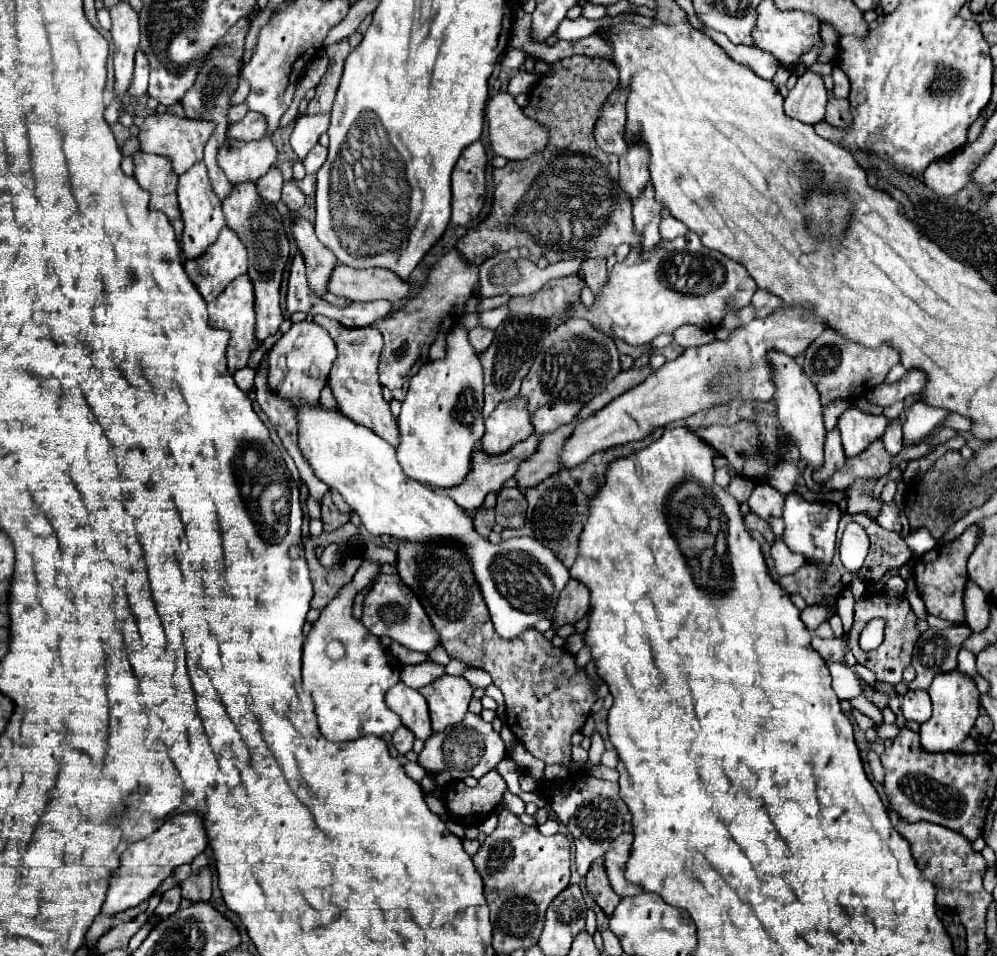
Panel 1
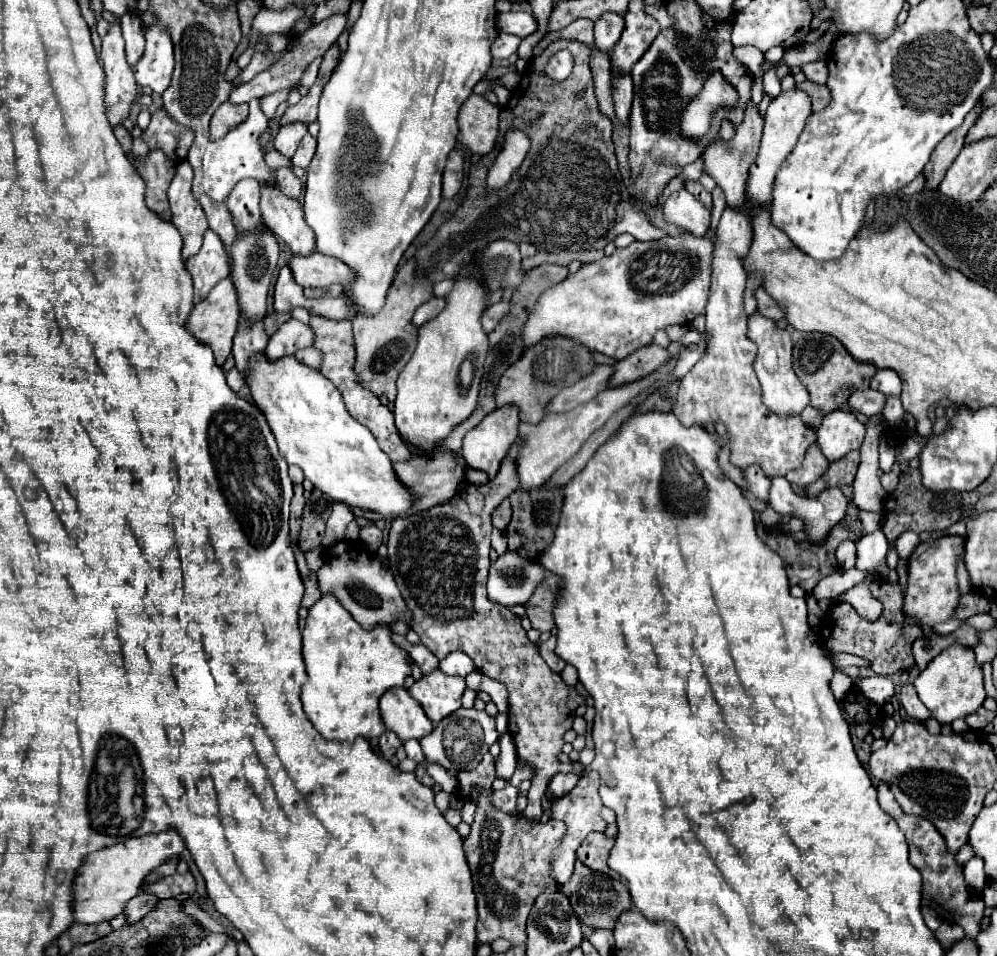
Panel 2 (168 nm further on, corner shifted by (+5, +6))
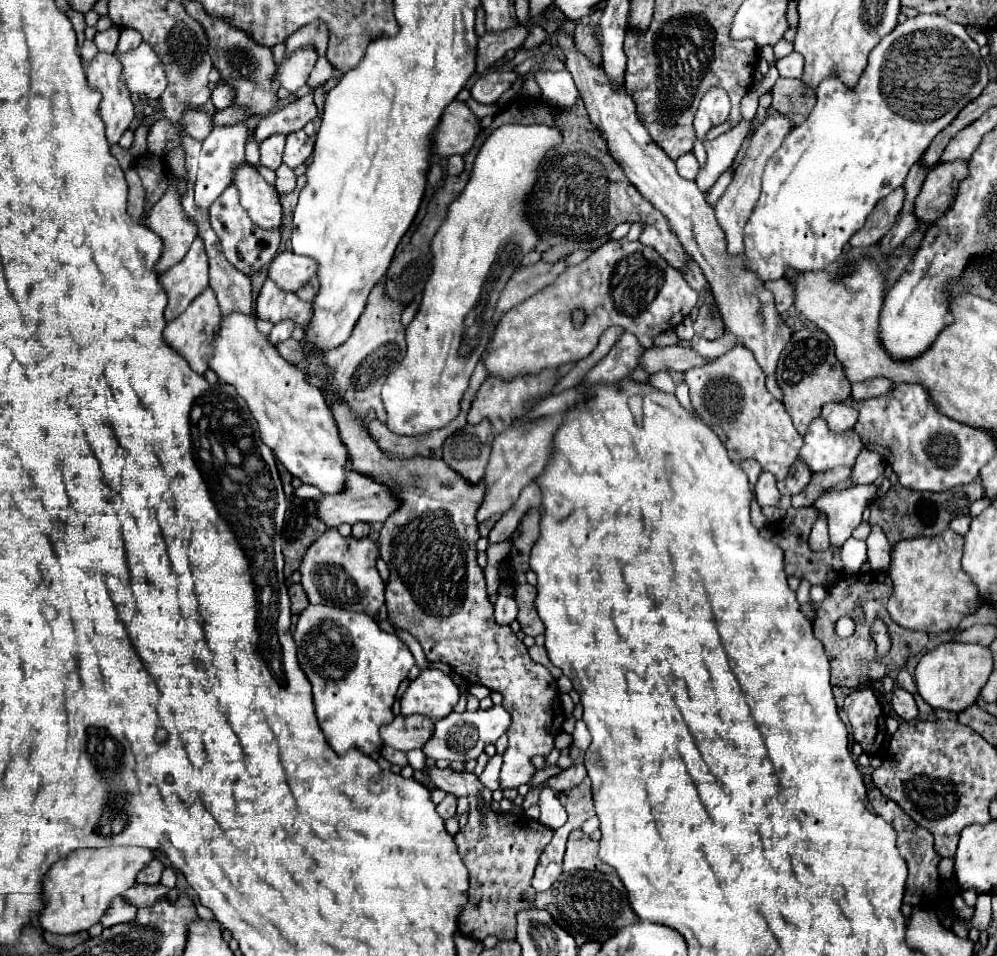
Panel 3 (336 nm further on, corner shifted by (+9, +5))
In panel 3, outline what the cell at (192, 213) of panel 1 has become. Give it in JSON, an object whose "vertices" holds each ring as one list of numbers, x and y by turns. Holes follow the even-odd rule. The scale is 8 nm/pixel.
{"vertices":[[173,187,159,199,159,203,153,205,153,209,145,213,143,225,157,233,163,241,161,257,155,263,155,271,159,275,177,265,197,237,197,227,193,227,193,221,185,215,185,211,181,211,181,199,177,199,177,189]]}

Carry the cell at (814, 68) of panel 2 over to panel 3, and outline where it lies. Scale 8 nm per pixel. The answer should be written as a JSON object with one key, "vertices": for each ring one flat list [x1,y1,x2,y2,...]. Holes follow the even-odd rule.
{"vertices":[[789,53,787,57,779,59,775,63,775,67,779,69,779,75,781,77,795,77,795,79,801,79,801,71,803,71,803,57,799,53]]}

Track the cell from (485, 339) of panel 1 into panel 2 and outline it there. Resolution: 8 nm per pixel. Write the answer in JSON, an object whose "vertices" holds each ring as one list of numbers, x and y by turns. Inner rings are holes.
{"vertices":[[497,302,497,304,493,304,491,308,487,308,487,310,483,312,483,316,481,316,481,326,483,326,485,334,493,332,493,328,495,328,497,322,501,320,501,316,507,314,507,310,509,310,509,302]]}

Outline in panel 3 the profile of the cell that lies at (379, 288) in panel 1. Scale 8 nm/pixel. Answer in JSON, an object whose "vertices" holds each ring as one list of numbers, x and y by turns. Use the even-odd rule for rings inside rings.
{"vertices":[[285,251,275,255,275,259,267,269,267,277,283,291,297,291,309,281,309,277,315,275,315,269,317,267,313,259,299,257,293,255,291,251]]}

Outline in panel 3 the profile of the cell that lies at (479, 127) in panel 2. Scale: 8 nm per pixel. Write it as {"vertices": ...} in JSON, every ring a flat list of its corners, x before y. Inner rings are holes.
{"vertices":[[449,103,433,133,433,155,465,155,473,147,479,131,479,119,465,103]]}

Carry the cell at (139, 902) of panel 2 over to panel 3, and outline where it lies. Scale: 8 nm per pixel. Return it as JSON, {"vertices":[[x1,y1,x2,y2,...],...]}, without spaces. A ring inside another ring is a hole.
{"vertices":[[121,897,117,899,113,899,111,901,111,905,109,905,109,909,103,913,103,917,101,917,101,925,103,927,111,927,111,925,117,925,117,923,125,923,125,921,129,921,129,919,133,919,133,915,137,913,137,909,135,907,131,907,129,903,125,903]]}

